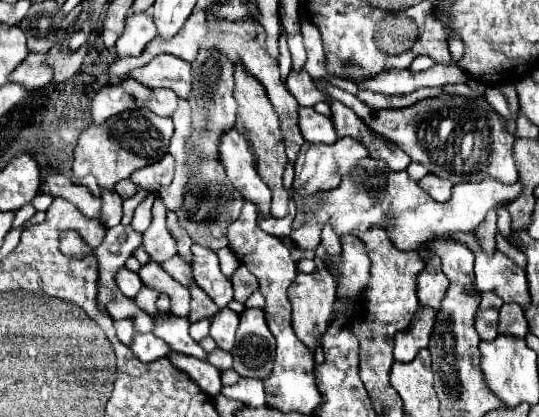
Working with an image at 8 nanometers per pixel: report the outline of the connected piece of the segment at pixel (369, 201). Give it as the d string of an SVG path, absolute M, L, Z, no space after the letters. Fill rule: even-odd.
M366 158L360 160L356 166L358 168L342 178L338 188L304 198L306 206L322 206L312 214L308 222L292 230L290 236L298 244L298 248L314 250L320 240L322 224L330 224L338 236L366 232L370 226L380 226L386 230L398 250L418 250L434 236L474 230L484 220L488 210L492 210L498 202L514 200L522 190L520 182L508 186L498 180L484 178L482 182L458 184L454 186L452 198L448 202L436 202L414 180L408 178L408 172L392 172L382 160Z

